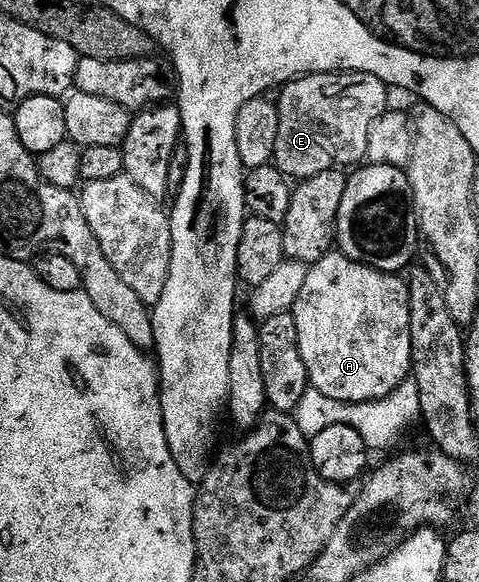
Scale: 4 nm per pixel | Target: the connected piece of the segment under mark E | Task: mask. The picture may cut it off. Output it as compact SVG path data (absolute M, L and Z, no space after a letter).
M358 71L303 75L285 84L279 91L281 100L275 103L278 136L272 162L293 181L360 164L365 159L371 125L390 110L389 94L390 88L379 77Z

